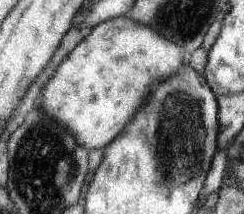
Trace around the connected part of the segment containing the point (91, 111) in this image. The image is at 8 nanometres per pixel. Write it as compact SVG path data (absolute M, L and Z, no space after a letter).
M117 16L94 25L89 33L57 64L51 77L41 88L39 105L59 124L77 137L77 143L85 150L103 148L111 139L124 128L131 119L133 111L141 105L143 95L147 91L171 76L174 71L186 60L181 48L167 41L161 34L155 33L150 27Z

